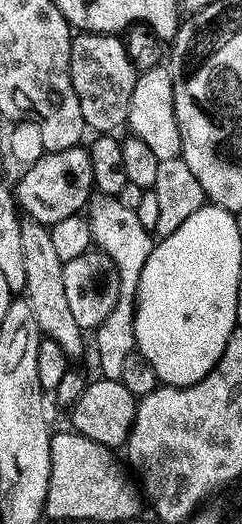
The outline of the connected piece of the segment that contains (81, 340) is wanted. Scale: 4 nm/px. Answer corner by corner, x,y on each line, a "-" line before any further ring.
24,220
21,225
21,240
23,246
24,264
27,276
25,287
26,296
29,295
29,305
38,332
44,338
54,341
66,354
68,360
75,361
85,351
85,331
77,322
68,306
68,298
64,286
65,264
58,256
50,228
35,221

